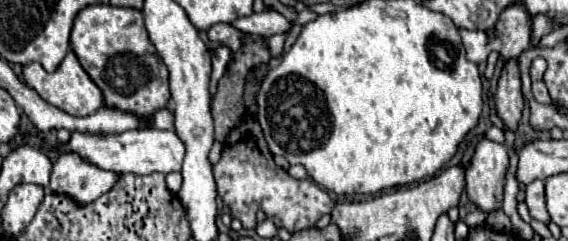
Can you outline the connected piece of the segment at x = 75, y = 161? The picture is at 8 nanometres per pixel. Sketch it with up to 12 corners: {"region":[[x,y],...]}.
{"region":[[75,153],[53,163],[51,189],[87,205],[119,173],[95,169]]}

